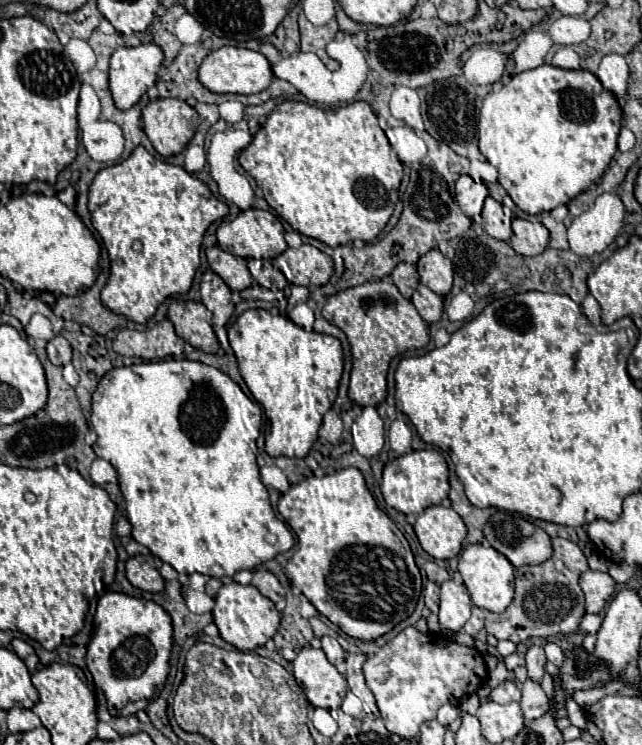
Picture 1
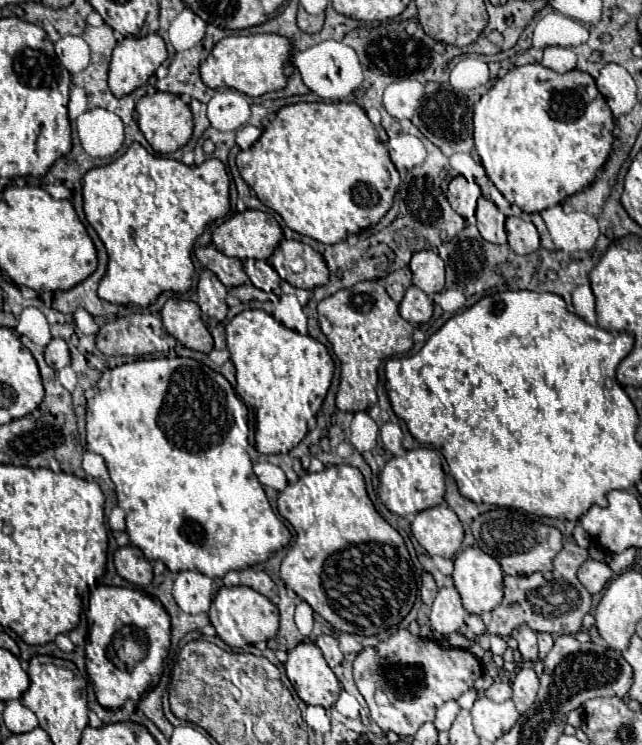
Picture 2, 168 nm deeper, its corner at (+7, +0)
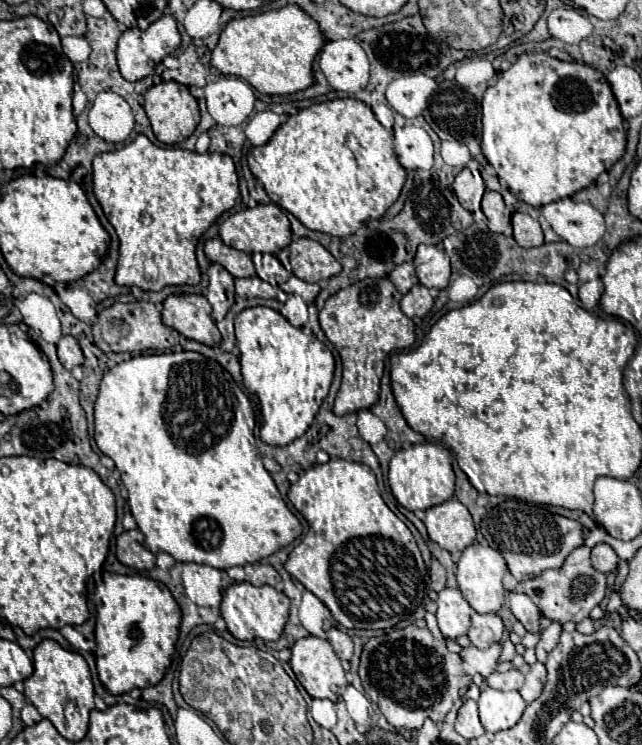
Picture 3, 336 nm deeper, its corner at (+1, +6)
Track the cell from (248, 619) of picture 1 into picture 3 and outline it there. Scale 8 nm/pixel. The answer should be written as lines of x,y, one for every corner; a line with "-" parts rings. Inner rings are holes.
232,583
222,599
220,611
222,611
222,619
226,621
228,631
242,641
252,641
256,637
262,637
266,641
276,641
282,631
284,625
288,621
288,607
290,607
290,599
276,591
270,585
262,585
262,587
254,587
252,583

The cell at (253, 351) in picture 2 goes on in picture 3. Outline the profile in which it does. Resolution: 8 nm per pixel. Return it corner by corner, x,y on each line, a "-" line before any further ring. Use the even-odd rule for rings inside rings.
270,307
244,309
236,315
234,325
244,387
258,397
262,409
260,439
268,445
288,445
306,433
320,409
320,401
328,395
334,355
312,333
306,335

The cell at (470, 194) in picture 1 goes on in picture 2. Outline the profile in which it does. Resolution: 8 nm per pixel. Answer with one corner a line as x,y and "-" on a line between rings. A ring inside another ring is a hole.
458,175
450,181
446,195
452,209
460,213
466,221
474,223
474,211
476,211
476,201
480,197
480,187
474,181
468,181
462,175

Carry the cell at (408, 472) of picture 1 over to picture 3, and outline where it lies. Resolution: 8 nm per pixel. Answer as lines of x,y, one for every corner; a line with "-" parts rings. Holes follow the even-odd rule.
422,443
412,445
410,449
398,451
390,461
388,483
392,495
408,511
428,509
448,501
454,495
454,471
452,471
452,453
442,443

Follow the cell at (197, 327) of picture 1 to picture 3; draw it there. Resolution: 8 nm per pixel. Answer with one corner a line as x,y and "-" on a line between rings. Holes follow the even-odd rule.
170,295
164,301
162,321
188,339
216,347
220,345
220,331
208,313
208,305
202,295

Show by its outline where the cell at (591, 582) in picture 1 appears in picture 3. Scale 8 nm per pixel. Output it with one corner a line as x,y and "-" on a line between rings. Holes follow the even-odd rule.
600,543
592,549
590,559
592,559
592,567
596,567
596,571
600,571
604,575
616,571
616,567
618,567
618,555
612,551
610,545
604,545
604,543

